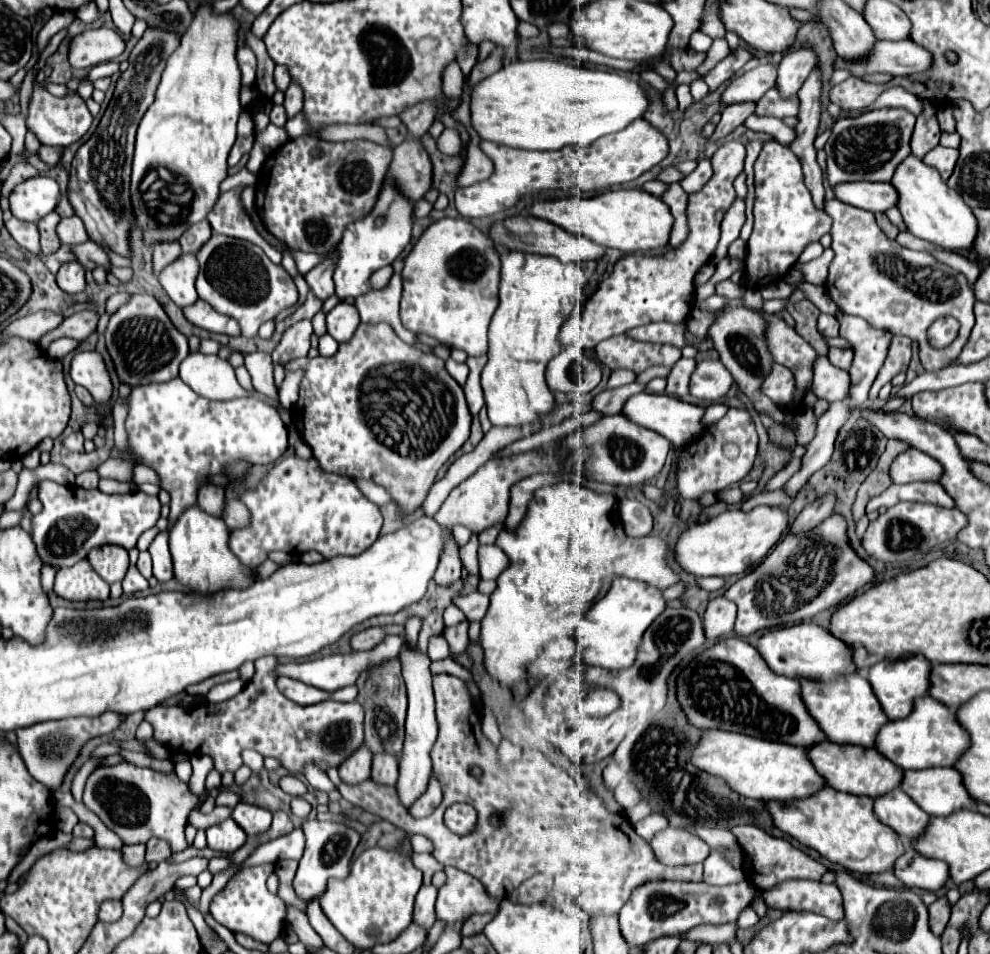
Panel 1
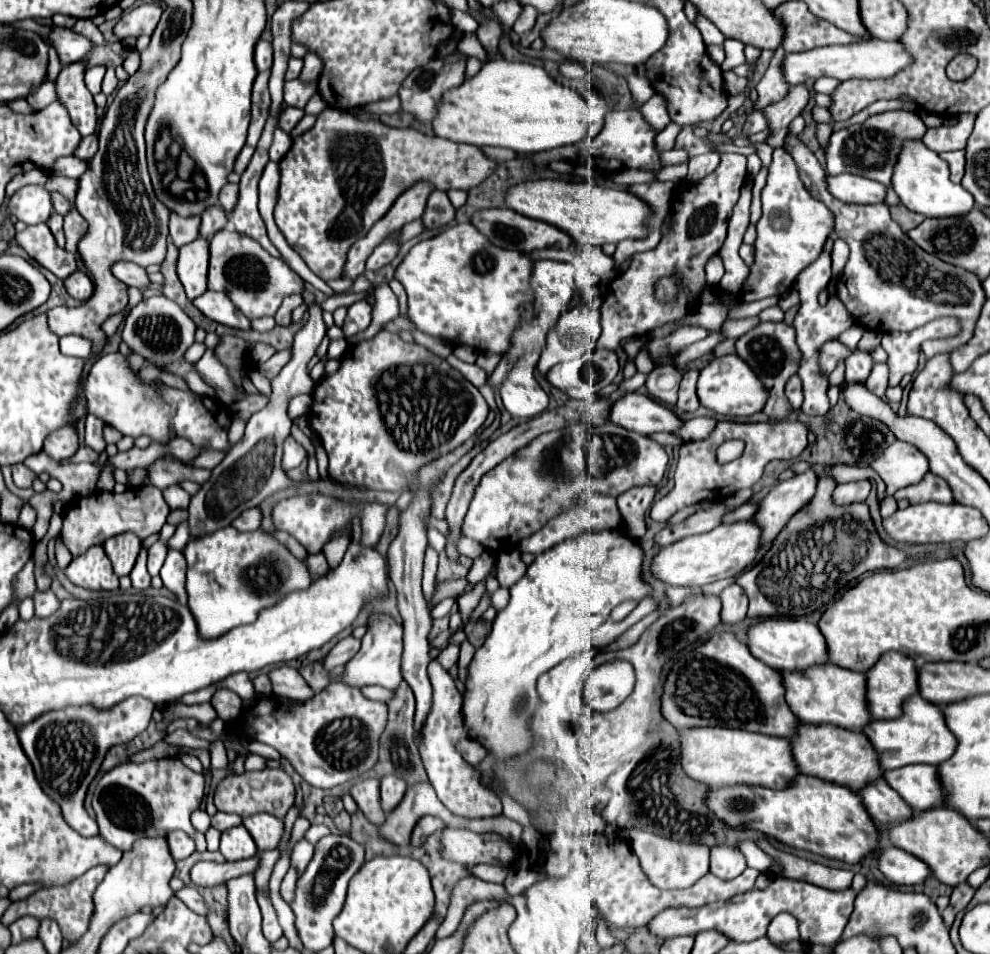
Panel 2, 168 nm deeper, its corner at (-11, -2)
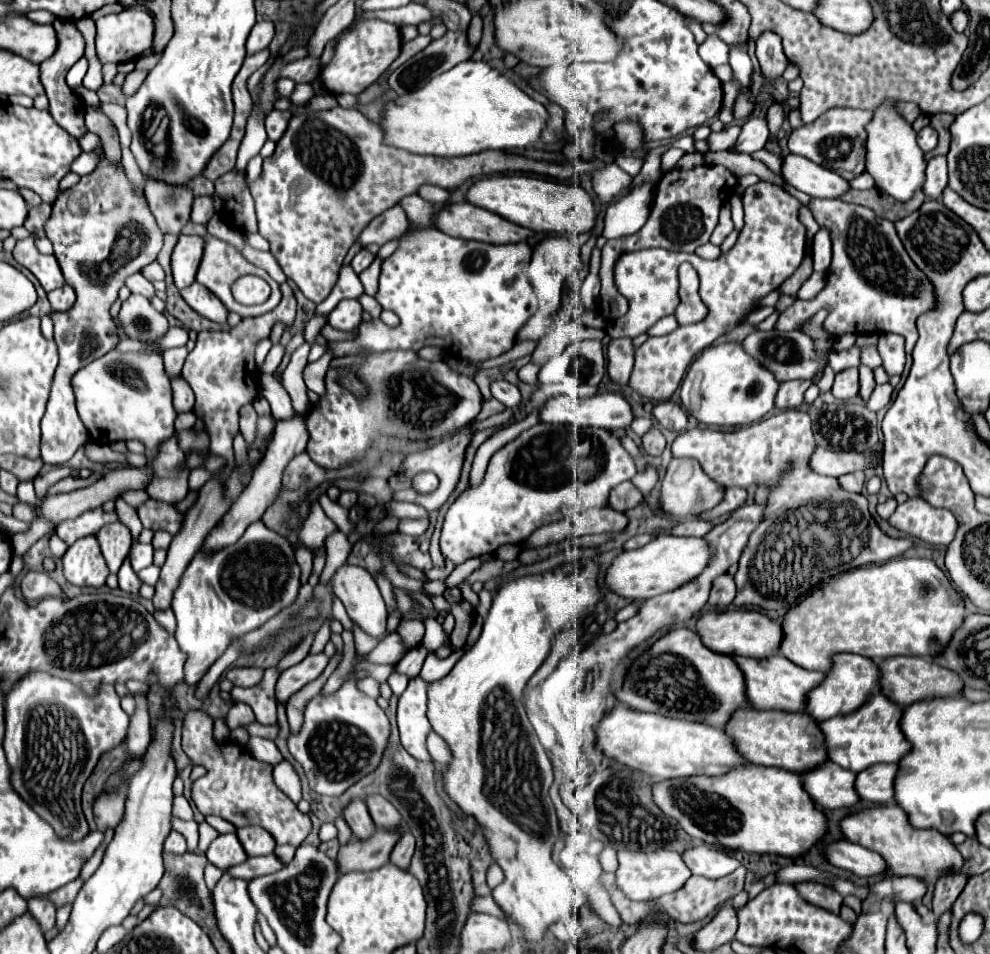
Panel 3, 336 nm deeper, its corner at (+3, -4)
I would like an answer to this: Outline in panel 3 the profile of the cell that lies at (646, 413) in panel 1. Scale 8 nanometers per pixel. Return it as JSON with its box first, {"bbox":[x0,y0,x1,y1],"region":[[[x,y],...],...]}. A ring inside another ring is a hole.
{"bbox":[540,393,634,429],"region":[[[600,393],[588,399],[572,399],[568,395],[556,395],[540,409],[540,421],[546,423],[572,423],[578,427],[602,427],[602,429],[628,429],[634,421],[630,403],[620,393]]]}

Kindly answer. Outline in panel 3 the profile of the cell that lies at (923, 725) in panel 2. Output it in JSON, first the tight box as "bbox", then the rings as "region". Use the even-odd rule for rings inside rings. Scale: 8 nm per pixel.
{"bbox":[820,693,912,773],"region":[[[876,693],[872,697],[872,703],[868,703],[860,715],[848,715],[848,719],[836,717],[820,723],[820,729],[828,739],[830,761],[854,773],[860,773],[876,763],[900,763],[900,759],[912,751],[912,743],[906,739],[900,727],[902,715],[902,707],[896,707],[896,703],[892,703],[886,695]]]}

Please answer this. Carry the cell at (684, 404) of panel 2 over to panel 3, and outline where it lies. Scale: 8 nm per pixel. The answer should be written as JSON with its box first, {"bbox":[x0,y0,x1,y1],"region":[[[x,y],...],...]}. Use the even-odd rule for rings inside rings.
{"bbox":[652,401,688,433],"region":[[[658,401],[652,409],[652,415],[662,427],[678,431],[678,433],[684,431],[686,423],[688,423],[688,417],[686,417],[684,409],[674,401]]]}

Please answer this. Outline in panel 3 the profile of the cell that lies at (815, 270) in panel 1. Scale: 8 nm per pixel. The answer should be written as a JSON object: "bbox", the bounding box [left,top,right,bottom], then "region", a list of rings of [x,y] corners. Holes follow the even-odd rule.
{"bbox":[812,229,832,273],"region":[[[820,229],[814,237],[814,247],[812,247],[812,259],[814,259],[814,271],[826,273],[832,261],[832,239],[828,231]]]}

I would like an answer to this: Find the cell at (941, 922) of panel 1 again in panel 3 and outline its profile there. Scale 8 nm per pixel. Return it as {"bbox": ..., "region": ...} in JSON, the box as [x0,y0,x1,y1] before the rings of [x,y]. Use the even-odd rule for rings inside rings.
{"bbox":[934,873,968,921],"region":[[[950,873],[950,875],[942,875],[936,881],[936,889],[934,889],[934,917],[936,921],[940,919],[940,915],[944,915],[952,903],[958,899],[958,895],[962,893],[964,885],[968,881],[968,875],[964,873]]]}

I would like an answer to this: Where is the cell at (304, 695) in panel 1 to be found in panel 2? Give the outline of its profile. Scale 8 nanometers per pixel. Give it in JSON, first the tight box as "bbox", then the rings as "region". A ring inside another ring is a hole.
{"bbox":[268,667,314,701],"region":[[[278,667],[268,673],[268,679],[272,683],[272,689],[280,697],[290,697],[290,699],[300,699],[308,701],[314,697],[312,689],[306,685],[306,681],[300,677],[300,673],[292,667]]]}

